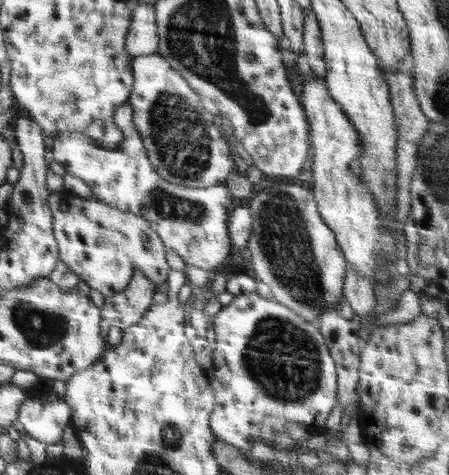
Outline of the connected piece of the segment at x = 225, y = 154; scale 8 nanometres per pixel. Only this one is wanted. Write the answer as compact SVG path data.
M160 55L136 57L133 59L132 67L133 86L128 102L132 108L133 124L142 138L154 171L162 179L186 187L203 188L224 183L227 177L236 171L236 165L229 145L216 127L217 118L202 106L199 95Z

